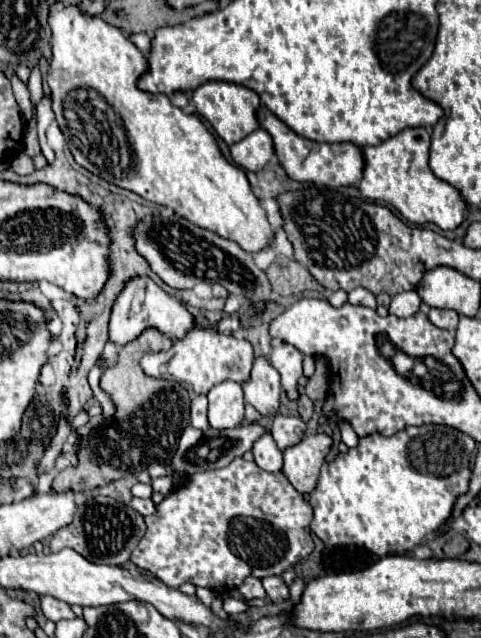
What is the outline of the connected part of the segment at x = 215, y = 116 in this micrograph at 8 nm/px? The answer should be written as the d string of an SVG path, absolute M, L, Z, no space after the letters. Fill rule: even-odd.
M209 81L193 91L193 103L197 107L197 113L203 115L213 125L217 135L227 145L233 145L241 139L245 139L249 133L253 133L259 127L257 109L261 107L261 101L259 101L257 93L253 93L251 89L247 89L243 85L225 83L225 81Z

